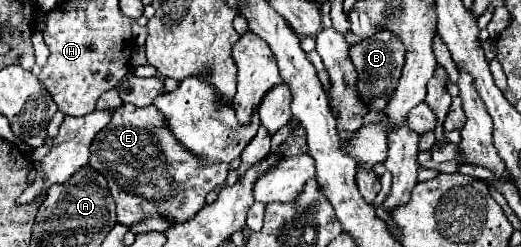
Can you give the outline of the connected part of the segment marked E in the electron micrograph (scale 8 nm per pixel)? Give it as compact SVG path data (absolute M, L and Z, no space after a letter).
M122 104L114 112L112 122L96 134L90 150L92 156L88 164L106 176L110 194L116 200L118 222L124 226L154 216L166 218L172 224L190 220L206 206L206 194L226 182L230 168L226 162L198 158L178 144L154 104L146 108Z

